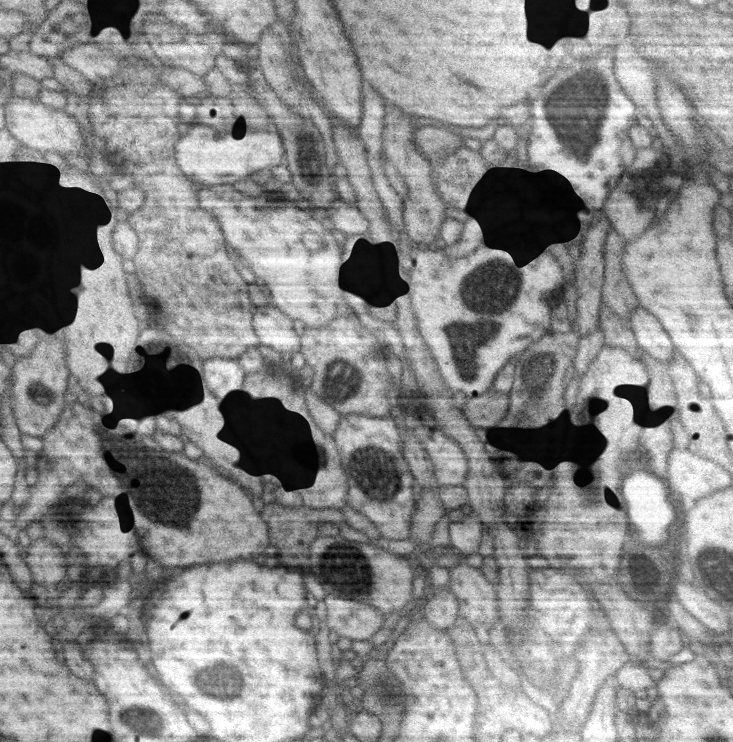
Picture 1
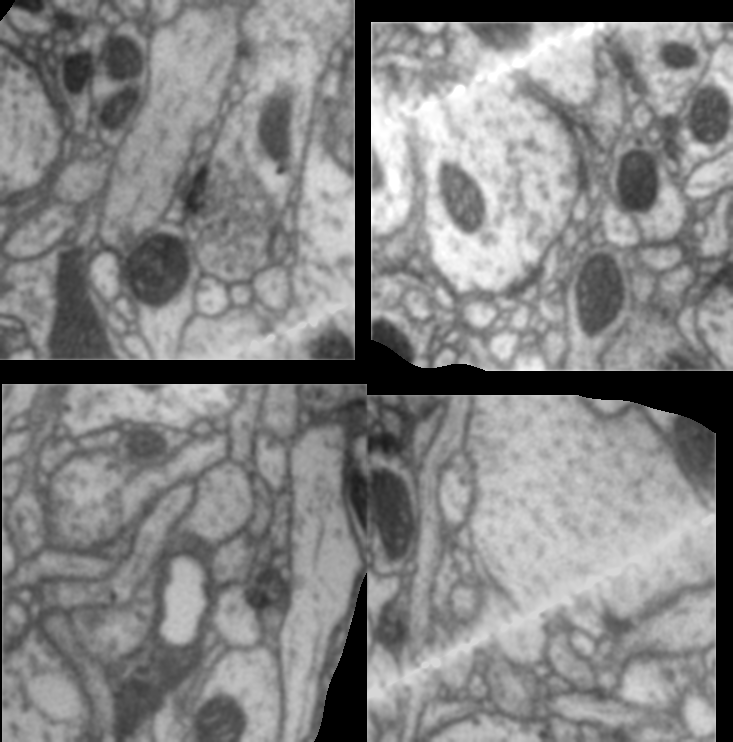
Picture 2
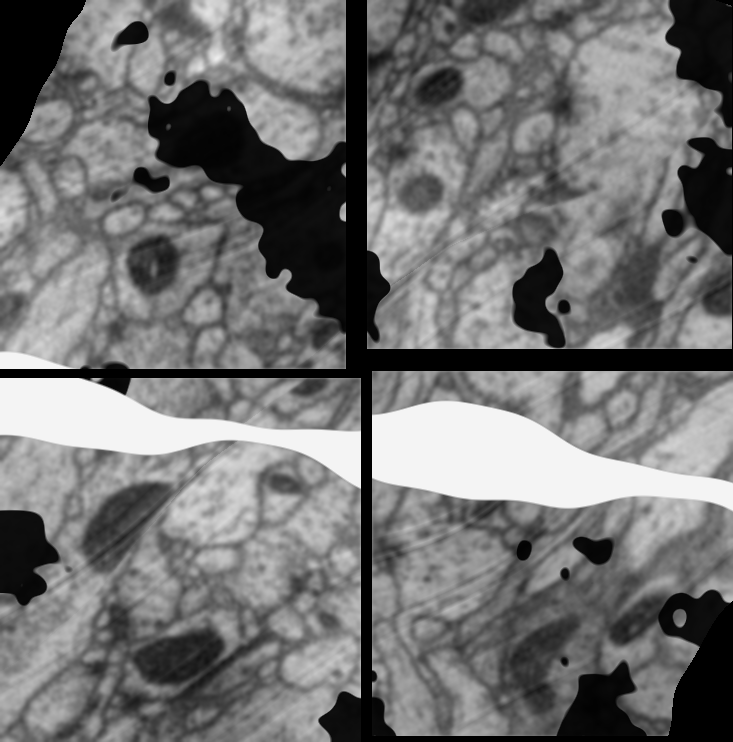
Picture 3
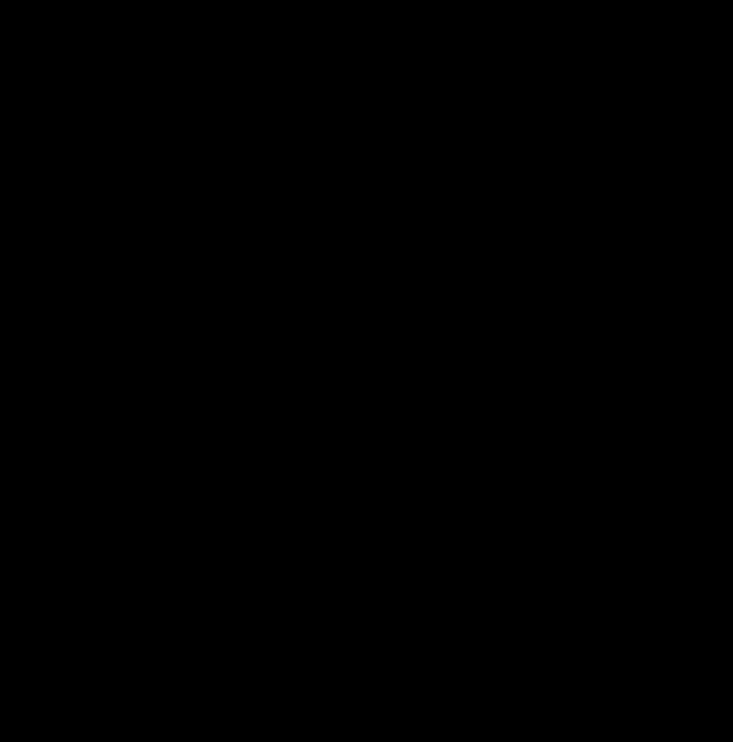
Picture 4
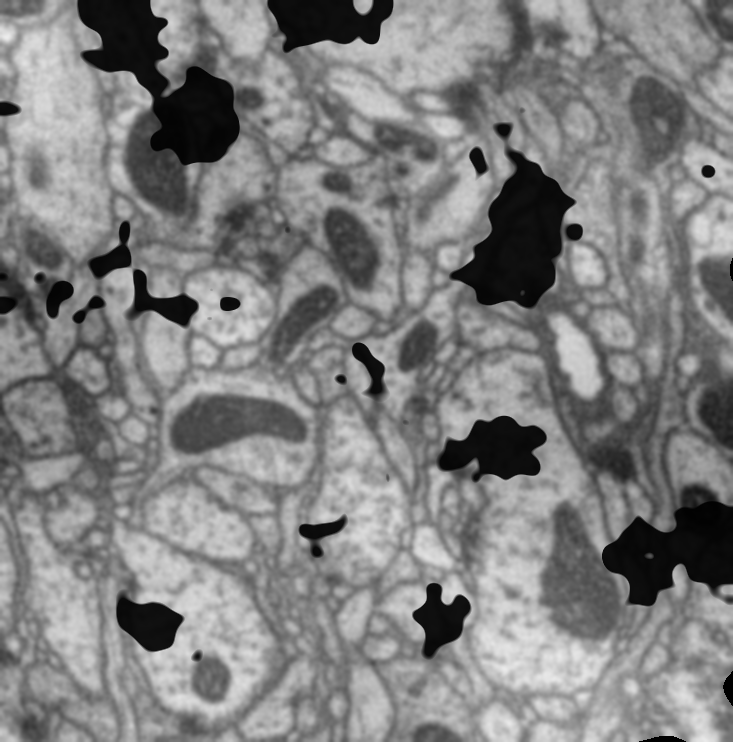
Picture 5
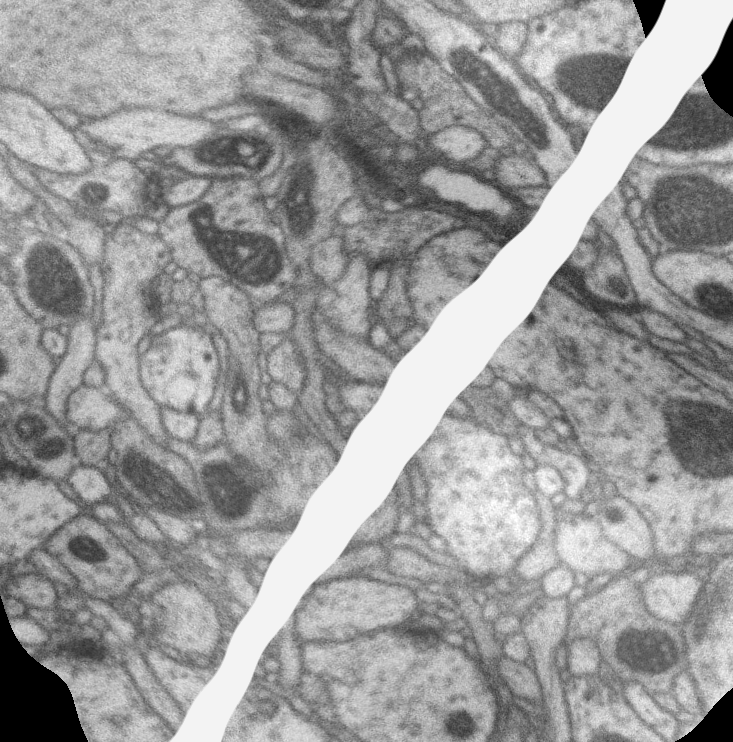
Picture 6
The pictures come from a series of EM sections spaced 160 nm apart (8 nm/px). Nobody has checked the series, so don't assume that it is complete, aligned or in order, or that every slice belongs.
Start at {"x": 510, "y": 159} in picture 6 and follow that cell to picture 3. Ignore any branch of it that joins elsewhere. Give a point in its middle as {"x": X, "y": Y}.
{"x": 582, "y": 433}

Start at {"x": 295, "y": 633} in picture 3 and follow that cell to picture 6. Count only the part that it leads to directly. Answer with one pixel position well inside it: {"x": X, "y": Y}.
{"x": 188, "y": 190}

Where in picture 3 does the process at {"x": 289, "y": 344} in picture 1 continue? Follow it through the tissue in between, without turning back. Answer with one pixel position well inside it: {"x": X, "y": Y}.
{"x": 240, "y": 362}

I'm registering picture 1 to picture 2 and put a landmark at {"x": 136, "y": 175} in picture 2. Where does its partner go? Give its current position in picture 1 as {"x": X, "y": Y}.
{"x": 87, "y": 305}

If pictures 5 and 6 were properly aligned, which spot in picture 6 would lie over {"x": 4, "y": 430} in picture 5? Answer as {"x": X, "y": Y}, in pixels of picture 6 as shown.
{"x": 70, "y": 581}

